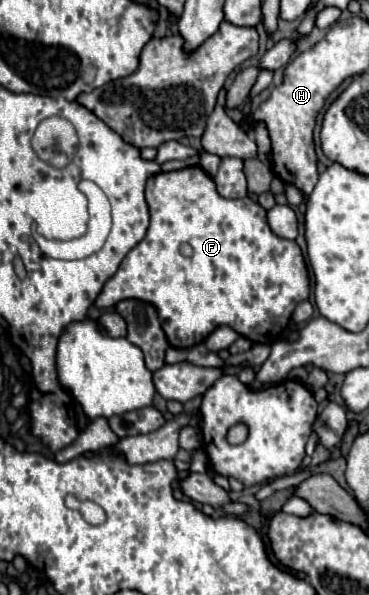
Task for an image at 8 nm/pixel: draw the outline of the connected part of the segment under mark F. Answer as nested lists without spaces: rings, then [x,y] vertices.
[[[197,165],[149,177],[145,197],[151,213],[147,235],[125,255],[95,305],[115,307],[121,299],[141,299],[155,305],[171,347],[193,347],[219,325],[227,325],[255,343],[275,343],[289,325],[297,303],[309,299],[309,273],[299,245],[277,237],[267,225],[265,209],[253,199],[221,197],[213,179]]]

